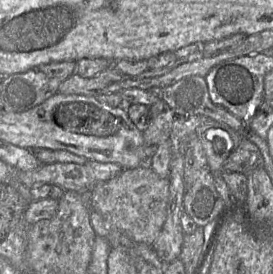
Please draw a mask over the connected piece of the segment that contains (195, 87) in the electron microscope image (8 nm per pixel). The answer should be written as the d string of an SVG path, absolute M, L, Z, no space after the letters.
M191 75L166 87L154 87L150 90L153 90L176 116L202 116L222 122L241 134L247 131L247 124L242 119L211 101L205 77Z

